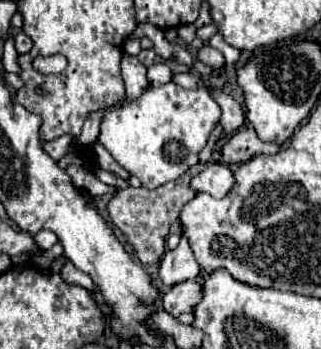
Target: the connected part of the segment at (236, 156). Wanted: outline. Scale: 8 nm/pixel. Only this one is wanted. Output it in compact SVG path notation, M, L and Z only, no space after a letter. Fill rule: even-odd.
M242 127L240 131L236 131L228 143L224 145L222 151L222 161L224 163L238 163L238 161L248 161L254 155L274 155L280 151L278 143L264 143L258 139L256 131L252 127Z

